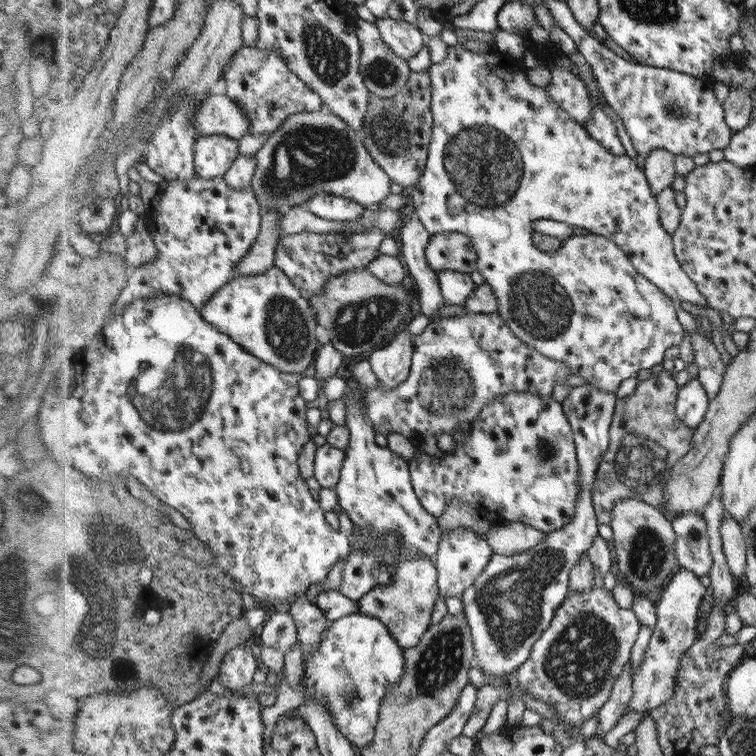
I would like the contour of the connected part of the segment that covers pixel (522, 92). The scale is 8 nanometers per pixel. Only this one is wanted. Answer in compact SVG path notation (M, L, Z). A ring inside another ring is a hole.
M461 44L447 47L447 55L440 64L430 64L428 71L431 76L432 89L432 142L428 164L420 176L419 182L412 187L409 195L410 207L414 208L416 216L424 224L424 229L432 236L439 233L458 232L470 237L476 250L476 270L484 276L486 283L494 290L498 298L497 314L507 321L511 330L520 340L548 356L550 360L562 362L568 366L568 373L584 378L590 386L600 388L604 392L615 394L620 384L628 378L641 377L649 369L663 362L668 348L679 346L688 332L684 330L677 318L678 302L691 302L696 305L706 305L703 293L693 284L691 277L684 272L683 265L675 256L674 238L660 223L660 207L657 196L648 185L646 174L638 168L638 164L628 155L616 156L608 151L604 144L591 136L579 121L574 120L566 110L551 102L545 88L533 86L528 81L528 68L516 58L491 51L476 53ZM545 218L562 221L572 227L580 227L590 231L586 236L572 235L563 240L562 246L555 251L546 253L535 250L531 245L531 234L535 220Z

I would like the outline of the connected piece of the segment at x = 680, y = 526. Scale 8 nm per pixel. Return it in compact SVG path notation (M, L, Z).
M684 513L671 520L676 534L675 550L679 567L695 576L705 576L712 567L712 554L705 517L702 513Z

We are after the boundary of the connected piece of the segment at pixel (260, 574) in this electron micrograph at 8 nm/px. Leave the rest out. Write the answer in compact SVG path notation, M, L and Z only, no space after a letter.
M160 295L150 299L138 299L124 311L116 313L101 326L101 335L92 345L92 358L88 374L95 370L94 378L76 378L74 392L72 380L62 380L56 376L48 386L48 392L34 398L31 410L36 412L40 424L41 436L57 464L71 464L78 476L93 479L107 475L119 475L120 478L136 477L144 486L161 501L178 510L192 525L197 538L202 540L216 554L216 565L226 574L239 582L246 593L255 596L266 605L289 604L292 607L296 598L306 598L308 588L312 584L324 583L333 566L347 558L351 552L351 540L348 531L336 534L324 518L322 508L312 498L308 482L300 472L300 456L311 439L308 433L308 400L300 392L302 374L287 373L277 369L260 357L248 352L243 344L238 343L232 336L210 323L196 305L180 295Z

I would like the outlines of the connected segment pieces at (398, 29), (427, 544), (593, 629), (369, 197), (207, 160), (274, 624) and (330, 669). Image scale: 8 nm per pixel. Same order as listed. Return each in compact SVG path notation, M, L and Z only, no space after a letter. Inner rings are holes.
M390 18L378 19L375 23L384 42L396 53L406 59L416 56L424 46L426 37L414 23L406 23Z
M352 375L347 382L350 382L350 389L345 391L342 399L345 402L346 413L346 428L349 430L349 444L345 452L345 458L341 464L341 476L338 484L335 487L338 493L338 505L340 511L345 512L348 518L353 522L353 526L370 525L376 529L386 529L390 533L394 533L402 546L400 549L414 549L426 555L434 556L438 550L438 542L442 528L440 528L437 516L428 513L421 505L419 496L415 493L414 484L411 482L410 466L406 460L400 458L390 450L386 445L380 446L376 442L376 430L373 428L368 419L366 419L366 409L364 409L364 389L360 387L360 379Z
M594 585L590 591L570 591L556 610L551 626L535 643L530 658L518 668L514 678L516 688L546 702L557 712L560 721L554 719L552 736L560 746L570 746L570 726L581 726L585 720L599 715L631 660L640 630L642 626L634 611L620 607L612 591L605 587Z
M326 107L314 112L301 112L290 116L282 127L268 138L256 155L258 156L258 172L249 188L256 191L260 203L266 210L288 211L292 205L308 204L308 198L320 192L348 197L350 200L359 201L369 209L378 205L390 194L390 185L393 182L375 157L368 152L361 132L352 128L347 121Z
M223 134L200 137L196 146L196 170L206 179L222 177L240 156L240 139Z
M276 610L260 633L264 646L277 648L284 655L292 652L299 640L298 624L291 611L282 613Z
M360 612L331 621L322 634L318 650L305 656L305 662L304 703L308 703L308 699L324 699L331 708L334 727L338 727L346 740L358 748L368 746L375 738L384 695L400 682L407 670L403 648L398 646L386 625L376 617Z

